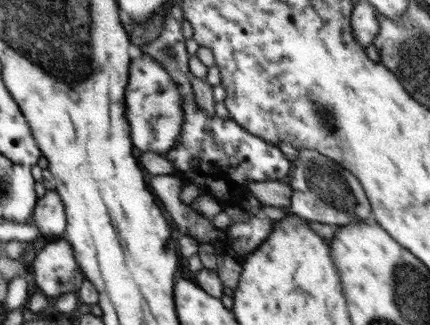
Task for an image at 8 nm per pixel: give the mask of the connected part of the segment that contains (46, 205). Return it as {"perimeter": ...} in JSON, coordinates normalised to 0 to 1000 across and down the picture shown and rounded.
{"perimeter":[[[130,582],[109,585],[105,600],[88,612],[74,671],[95,726],[105,726],[112,742],[151,714],[153,652]]]}

